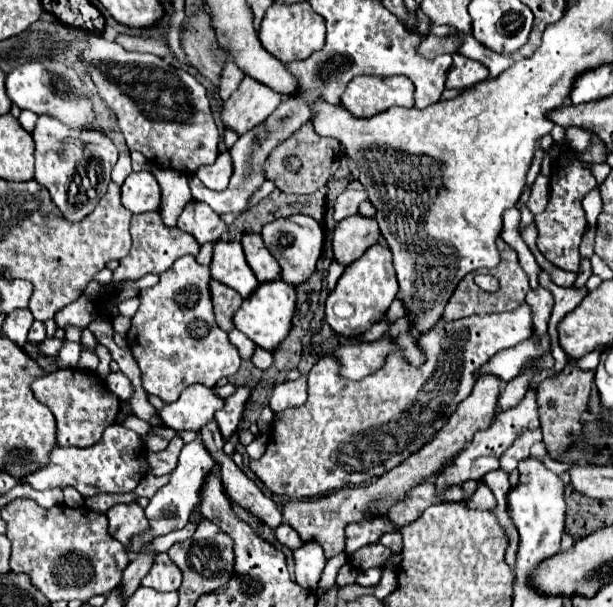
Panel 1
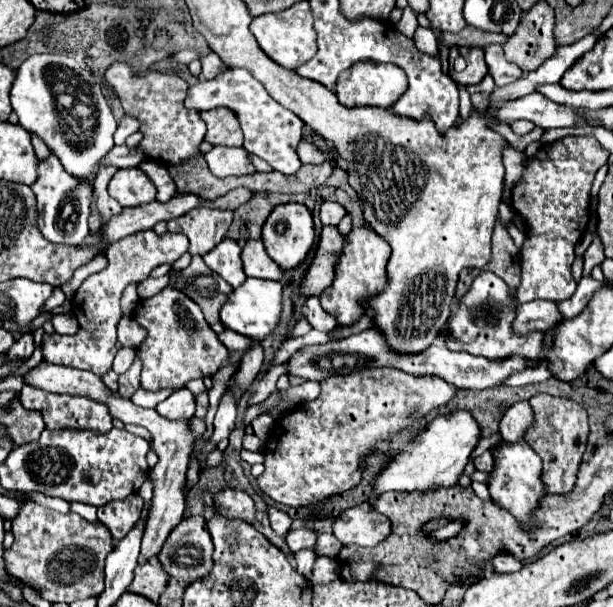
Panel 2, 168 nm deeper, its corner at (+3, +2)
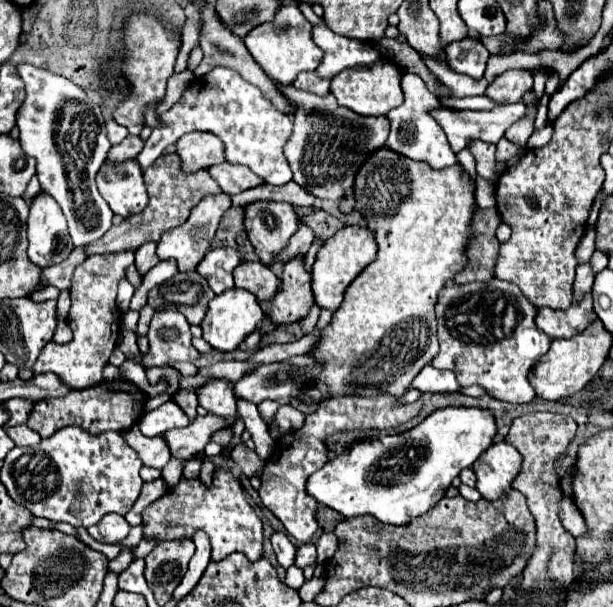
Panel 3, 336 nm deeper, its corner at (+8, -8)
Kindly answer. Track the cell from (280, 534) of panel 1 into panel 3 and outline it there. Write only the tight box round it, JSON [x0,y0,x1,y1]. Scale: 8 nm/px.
[296,542,316,568]

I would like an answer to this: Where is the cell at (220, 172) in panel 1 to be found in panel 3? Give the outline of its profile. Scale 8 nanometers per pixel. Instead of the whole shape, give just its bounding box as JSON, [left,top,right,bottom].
[208,162,262,196]

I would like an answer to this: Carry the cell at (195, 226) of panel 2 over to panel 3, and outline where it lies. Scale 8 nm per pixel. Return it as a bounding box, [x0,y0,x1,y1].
[158,194,230,272]

